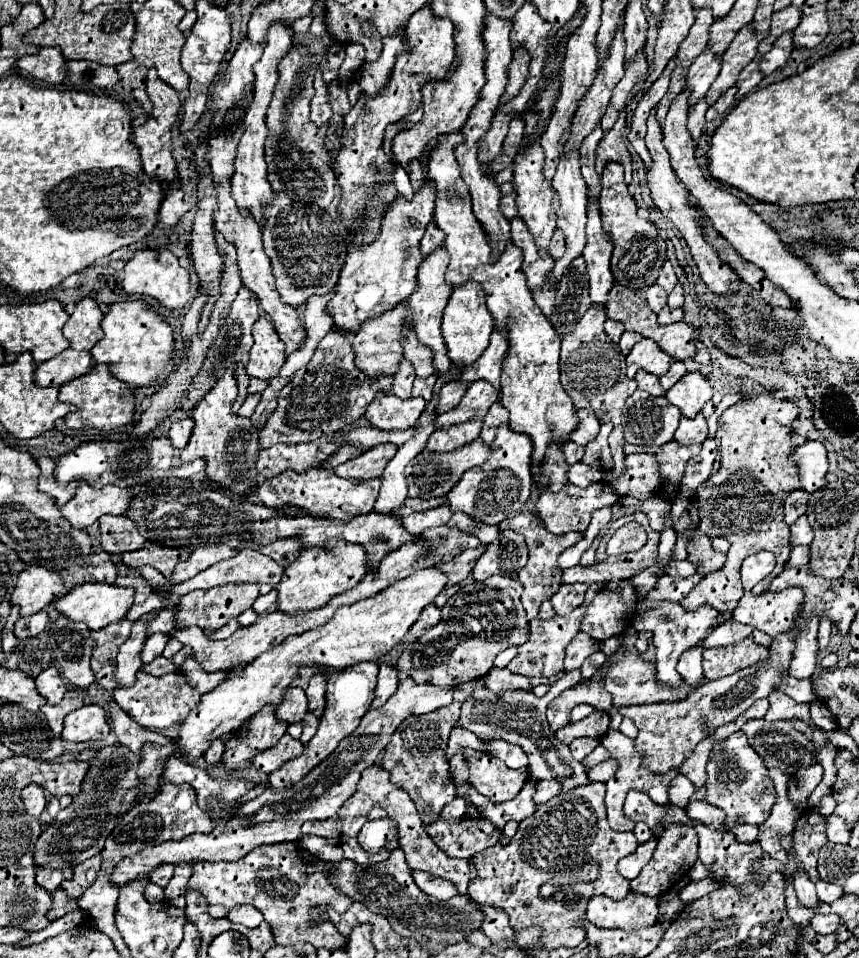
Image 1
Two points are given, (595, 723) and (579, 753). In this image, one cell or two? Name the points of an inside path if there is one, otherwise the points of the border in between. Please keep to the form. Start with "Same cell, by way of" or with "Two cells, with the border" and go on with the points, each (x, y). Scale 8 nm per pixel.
Two cells, with the border (569, 746), (569, 743), (571, 743), (571, 741), (577, 740), (581, 737), (592, 737), (600, 740)

